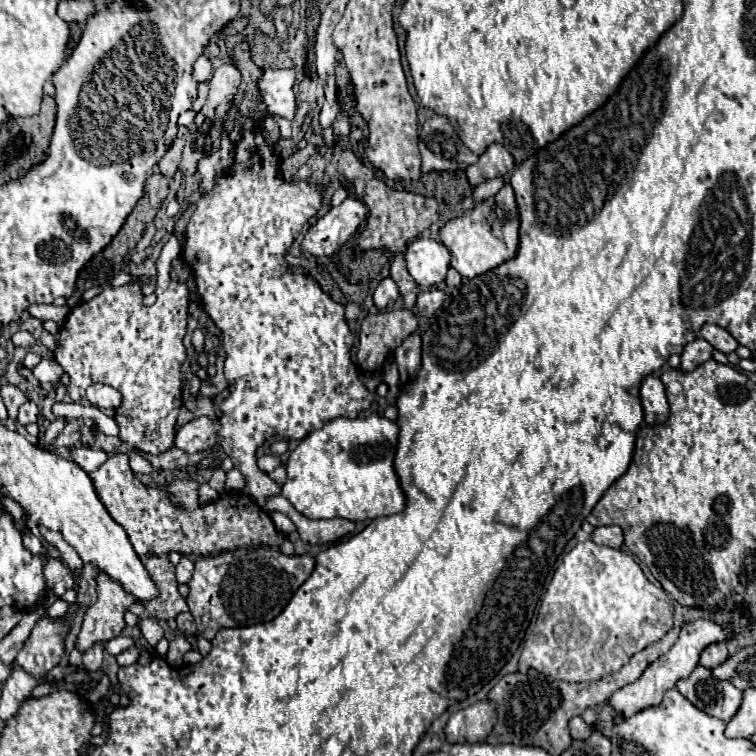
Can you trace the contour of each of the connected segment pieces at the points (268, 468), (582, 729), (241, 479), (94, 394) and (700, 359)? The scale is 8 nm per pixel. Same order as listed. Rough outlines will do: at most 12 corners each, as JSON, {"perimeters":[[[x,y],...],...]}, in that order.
{"perimeters":[[[261,456],[257,466],[263,472],[273,472],[283,466],[279,456]],[[581,716],[569,720],[571,736],[577,740],[589,738],[589,726]],[[233,468],[227,472],[225,492],[243,490],[245,476]],[[105,384],[87,388],[87,400],[99,410],[113,410],[121,394]],[[695,338],[681,354],[681,370],[693,372],[711,360],[711,344]]]}

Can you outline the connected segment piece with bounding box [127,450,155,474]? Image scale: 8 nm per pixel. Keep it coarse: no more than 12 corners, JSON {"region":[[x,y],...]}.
{"region":[[127,450],[131,470],[149,474],[155,470],[141,454]]}

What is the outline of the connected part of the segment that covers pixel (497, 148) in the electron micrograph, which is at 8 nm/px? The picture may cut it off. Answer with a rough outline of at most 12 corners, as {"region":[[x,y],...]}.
{"region":[[491,144],[465,174],[471,186],[507,176],[513,156]]}

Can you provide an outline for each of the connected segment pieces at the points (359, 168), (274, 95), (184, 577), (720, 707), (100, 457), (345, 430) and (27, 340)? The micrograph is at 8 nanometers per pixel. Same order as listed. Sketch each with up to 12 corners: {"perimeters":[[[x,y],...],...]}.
{"perimeters":[[[353,152],[337,170],[367,206],[353,252],[387,248],[391,278],[413,308],[411,240],[437,220],[437,200],[389,188]],[[263,70],[267,114],[295,116],[295,70]],[[181,558],[177,564],[179,584],[187,584],[193,574],[191,558]],[[697,666],[677,690],[693,706],[725,722],[743,700],[731,682]],[[75,448],[73,462],[85,472],[97,470],[111,454]],[[331,420],[287,460],[281,496],[313,520],[401,512],[399,426]],[[15,332],[11,342],[21,348],[35,344],[29,332]]]}

